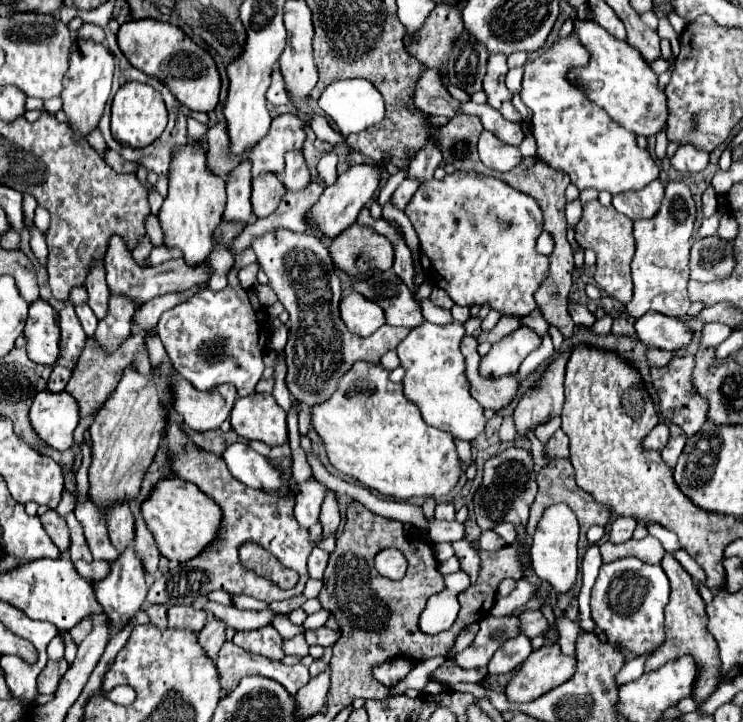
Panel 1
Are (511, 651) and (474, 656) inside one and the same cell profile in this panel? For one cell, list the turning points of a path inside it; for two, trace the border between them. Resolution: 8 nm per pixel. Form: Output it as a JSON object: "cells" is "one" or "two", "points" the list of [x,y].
{"cells":"two","points":[[487,667],[492,656],[498,651],[498,648],[502,647],[504,642],[523,635]]}

